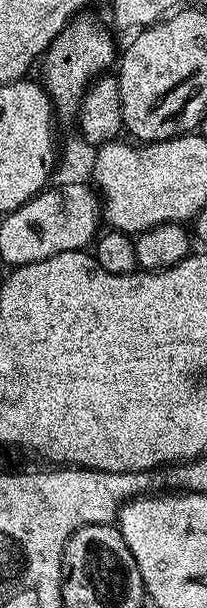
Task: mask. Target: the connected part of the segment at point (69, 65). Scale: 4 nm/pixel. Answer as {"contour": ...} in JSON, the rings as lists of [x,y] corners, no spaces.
{"contour":[[[76,16],[68,22],[66,28],[51,41],[51,47],[41,59],[43,66],[43,78],[41,85],[51,98],[51,105],[56,115],[63,114],[67,106],[63,103],[62,90],[75,90],[76,99],[82,100],[87,95],[87,87],[96,78],[106,75],[107,70],[116,65],[117,50],[115,54],[115,42],[111,39],[112,31],[94,22],[91,18]]]}

